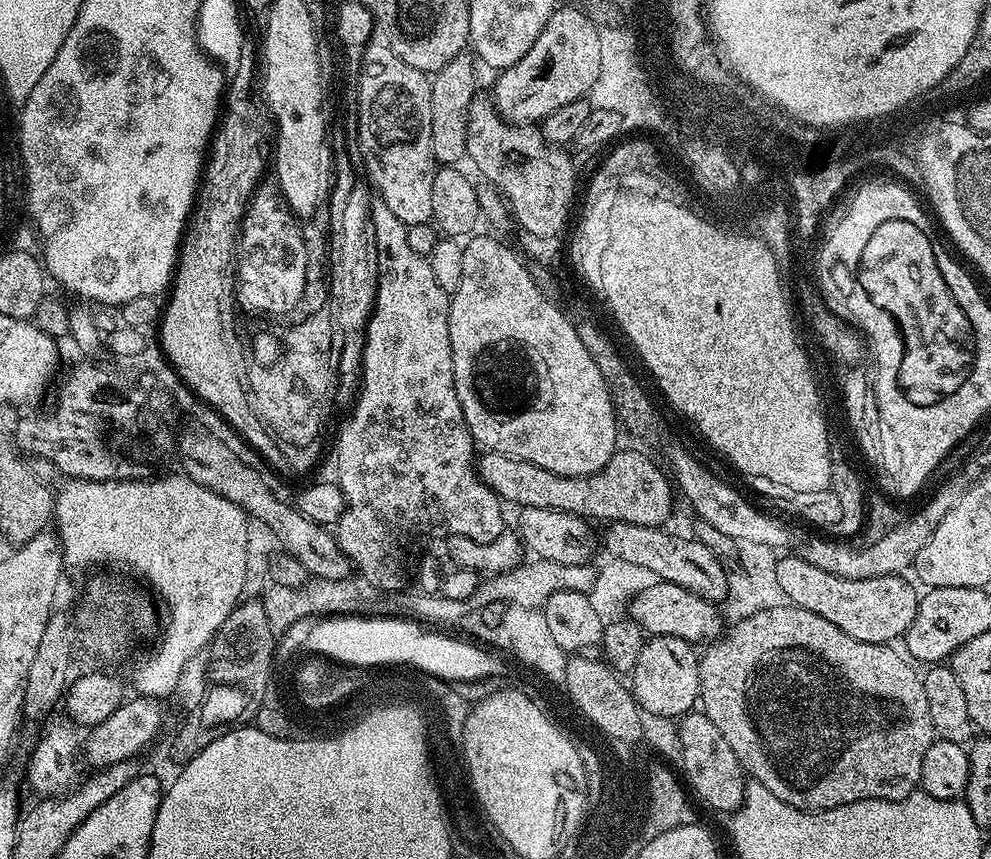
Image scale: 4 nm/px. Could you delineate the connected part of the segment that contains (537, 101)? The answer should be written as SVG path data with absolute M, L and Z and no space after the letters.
M557 7L556 13L546 22L542 34L522 54L522 58L514 66L503 69L496 80L496 85L490 91L490 99L496 105L498 114L503 120L512 124L532 124L543 121L544 117L558 110L558 106L566 106L566 102L587 97L594 86L594 80L598 77L601 65L601 40L599 38L599 27L597 22L591 20L584 12L576 8Z

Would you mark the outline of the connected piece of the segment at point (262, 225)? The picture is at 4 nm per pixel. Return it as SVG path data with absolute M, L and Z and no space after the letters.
M264 182L252 193L248 209L244 211L244 221L240 223L240 242L238 245L238 259L236 261L236 278L240 281L240 298L244 304L260 306L266 310L286 310L299 299L304 280L304 250L300 244L300 235L296 231L291 217L287 216L289 207L285 207L285 199L278 192L274 182Z

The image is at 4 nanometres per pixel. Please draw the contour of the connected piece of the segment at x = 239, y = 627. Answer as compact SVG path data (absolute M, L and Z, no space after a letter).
M263 599L248 600L237 604L236 609L222 622L222 626L214 634L211 644L206 649L208 656L208 688L214 686L247 686L248 690L267 691L273 672L270 658L276 655L272 646L272 628L268 628L268 620L264 620L266 603Z

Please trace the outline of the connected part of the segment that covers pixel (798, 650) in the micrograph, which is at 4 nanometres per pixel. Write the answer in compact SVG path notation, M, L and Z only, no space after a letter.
M786 603L777 609L759 610L756 614L736 620L723 635L711 641L703 649L705 652L699 653L699 703L702 705L702 711L710 718L710 722L718 726L722 738L730 742L730 750L734 750L745 773L755 783L766 786L770 794L782 798L782 802L790 806L800 808L803 812L821 812L827 808L837 808L863 800L901 800L920 788L922 758L926 755L926 750L930 750L934 733L921 673L919 671L916 673L911 668L913 665L903 655L900 657L894 649L895 647L886 644L858 642L858 638L850 638L850 634L834 626L834 622L826 622L826 618L810 614L810 610L802 610L795 604Z

